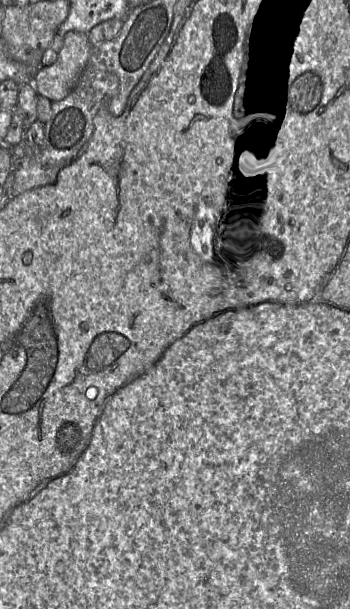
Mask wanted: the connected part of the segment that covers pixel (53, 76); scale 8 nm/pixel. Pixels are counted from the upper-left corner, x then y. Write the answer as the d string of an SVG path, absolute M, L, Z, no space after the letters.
M67 32L56 61L50 66L41 67L35 76L34 87L38 95L51 102L67 97L77 85L92 49L87 34Z

